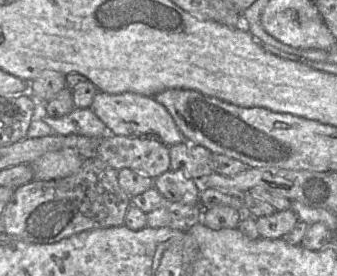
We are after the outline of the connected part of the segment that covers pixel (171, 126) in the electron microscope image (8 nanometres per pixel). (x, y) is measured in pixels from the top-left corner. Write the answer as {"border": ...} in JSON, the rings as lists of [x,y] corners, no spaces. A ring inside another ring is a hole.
{"border":[[[97,91],[90,109],[106,125],[109,134],[127,137],[153,136],[168,147],[187,141],[169,111],[154,97],[133,92],[108,94]]]}

